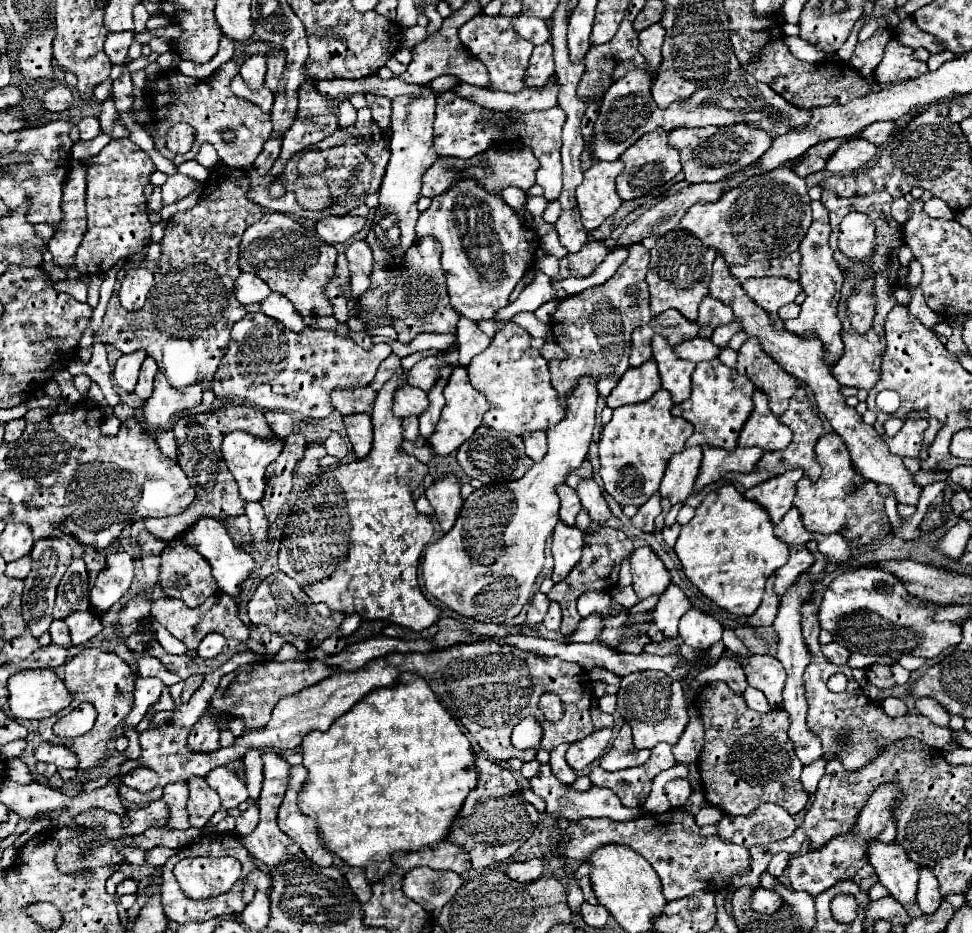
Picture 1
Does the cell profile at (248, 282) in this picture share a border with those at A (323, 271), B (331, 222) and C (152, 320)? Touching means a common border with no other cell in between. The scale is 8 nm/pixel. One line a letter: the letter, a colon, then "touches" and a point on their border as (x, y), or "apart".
A: touches (258, 277)
B: apart
C: touches (234, 291)

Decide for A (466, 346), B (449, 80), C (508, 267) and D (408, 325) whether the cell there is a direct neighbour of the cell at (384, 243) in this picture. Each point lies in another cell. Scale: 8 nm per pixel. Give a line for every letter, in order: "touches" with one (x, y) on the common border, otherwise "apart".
A: apart
B: touches (432, 90)
C: touches (416, 224)
D: touches (402, 256)

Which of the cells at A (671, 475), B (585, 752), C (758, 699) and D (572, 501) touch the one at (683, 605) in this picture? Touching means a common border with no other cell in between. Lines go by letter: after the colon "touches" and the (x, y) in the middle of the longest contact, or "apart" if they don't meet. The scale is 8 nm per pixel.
A: apart
B: apart
C: apart
D: apart

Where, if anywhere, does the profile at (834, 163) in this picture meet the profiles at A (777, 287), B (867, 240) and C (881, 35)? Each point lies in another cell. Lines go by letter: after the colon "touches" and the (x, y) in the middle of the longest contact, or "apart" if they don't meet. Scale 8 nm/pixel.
A: apart
B: apart
C: apart

